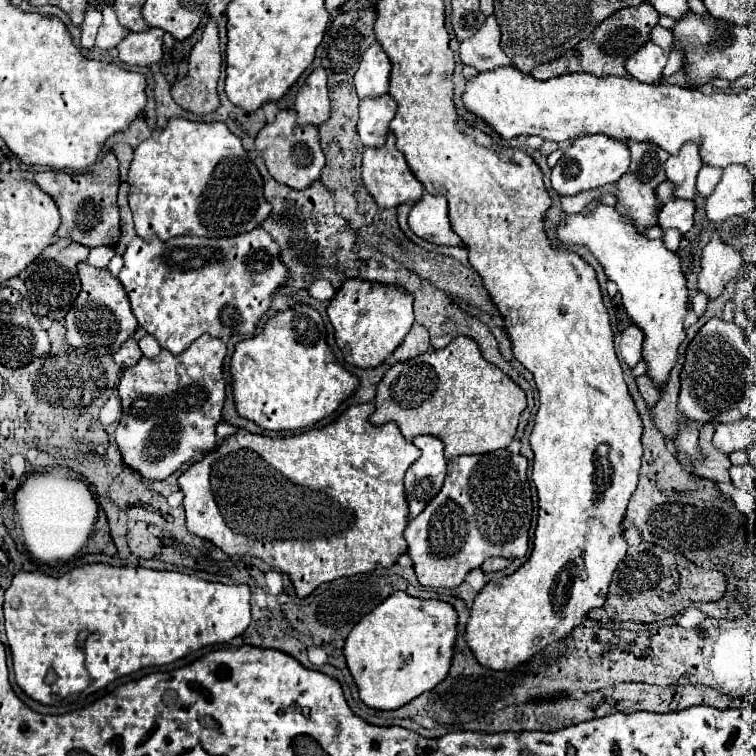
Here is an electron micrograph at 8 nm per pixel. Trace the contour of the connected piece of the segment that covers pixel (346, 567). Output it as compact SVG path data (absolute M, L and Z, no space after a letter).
M354 404L354 406L346 408L334 424L328 424L326 428L320 428L320 430L308 430L304 434L288 436L288 438L268 438L268 436L252 434L246 428L238 428L236 434L222 440L214 450L204 454L204 458L200 462L194 462L178 478L178 486L184 494L182 506L186 510L188 532L196 534L204 540L210 540L214 546L218 546L228 556L254 556L254 558L264 560L274 570L288 574L296 588L296 594L300 598L312 594L324 582L330 582L330 580L336 580L342 576L364 574L364 572L376 570L380 566L384 566L384 568L392 566L398 560L398 556L404 554L408 548L406 540L404 540L404 528L408 524L408 510L406 510L406 500L404 500L404 472L412 462L416 462L420 458L420 450L400 434L400 428L394 422L388 422L384 426L372 426L368 422L372 412L374 412L374 404Z

